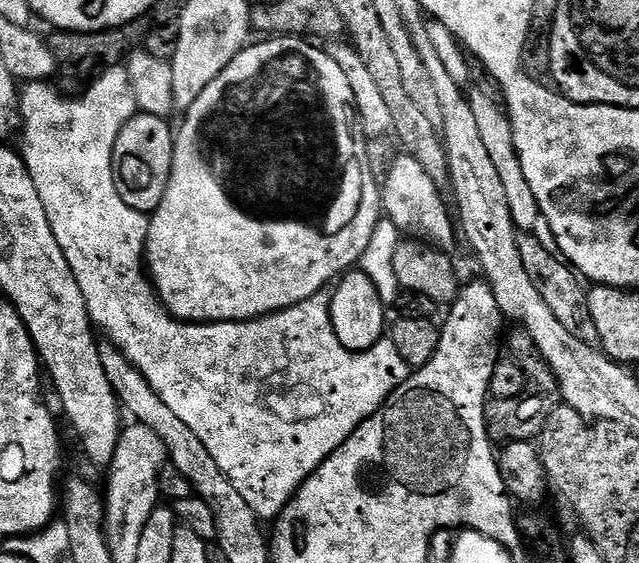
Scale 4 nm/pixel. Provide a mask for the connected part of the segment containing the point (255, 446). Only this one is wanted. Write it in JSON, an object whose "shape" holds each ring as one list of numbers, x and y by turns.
{"shape":[[112,66,104,70,104,73,102,72,95,77,97,80,85,90,84,96,78,97,77,100,64,100,63,94,58,89,51,88,51,83,48,82,29,83,25,87,28,89,25,92,23,89,19,93,18,107,22,117,22,133,24,132,24,148,22,147,24,165,28,167,28,173,34,178,34,186,42,198,42,206,46,206,46,218,50,218,50,230,54,230,54,238,58,238,58,246,62,246,62,254,66,254,66,262,70,262,70,270,82,290,82,298,86,298,88,317,91,318,93,325,97,329,102,328,109,335,107,337,111,343,115,344,128,361,144,375,150,382,150,386,154,386,158,398,162,398,162,402,166,402,166,406,170,406,170,410,174,410,174,414,178,414,178,418,182,418,182,422,186,422,186,426,190,426,190,430,194,430,194,434,202,438,202,446,210,450,210,458,218,462,222,474,226,474,226,478,234,482,234,490,238,490,238,494,246,498,250,510,254,510,256,519,261,522,275,521,283,508,292,501,294,493,302,487,304,479,319,470,321,462,330,454,334,454,334,450,338,450,338,446,342,446,346,438,350,438,350,434,354,434,356,428,364,420,369,420,383,406,390,393,408,379,410,375,408,363,402,358,402,354,398,354,391,338,378,341,374,347,365,352,346,350,346,346,342,346,342,342,338,342,334,334,334,326,328,309,330,296,327,291,314,294,306,302,296,304,281,312,273,312,271,316,262,316,258,320,239,322,235,320,223,322,181,322,177,320,156,295,156,285,152,283,146,271,149,217,131,208,122,198,122,194,118,194,114,174,112,159,116,139,122,126,130,122,132,116,137,115,138,105,132,97,128,73,123,67]]}

